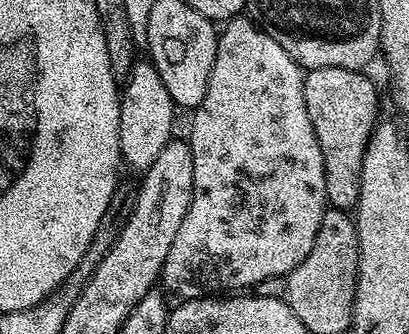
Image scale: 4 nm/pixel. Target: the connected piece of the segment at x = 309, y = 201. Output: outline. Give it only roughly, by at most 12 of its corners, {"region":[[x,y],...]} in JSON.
{"region":[[223,24],[191,112],[177,300],[254,289],[328,203],[304,76]]}

